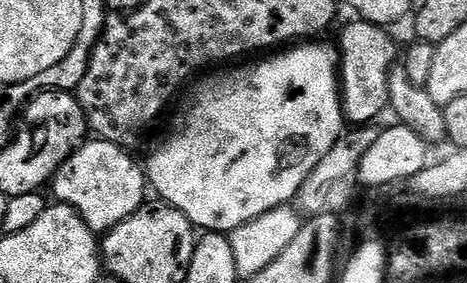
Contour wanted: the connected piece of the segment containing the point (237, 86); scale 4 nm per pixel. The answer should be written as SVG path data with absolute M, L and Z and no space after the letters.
M307 40L302 44L292 45L290 48L280 49L261 61L258 65L233 66L215 76L209 76L203 80L198 79L187 91L185 102L181 103L173 120L171 130L165 140L156 148L150 156L149 162L145 164L145 172L148 176L150 187L162 197L166 205L173 206L181 211L190 222L205 232L226 233L264 215L265 212L275 210L279 206L288 205L296 199L301 184L321 162L322 157L329 152L333 144L345 130L345 119L343 117L343 100L341 97L341 83L338 77L339 56L334 45L326 46L323 40Z

